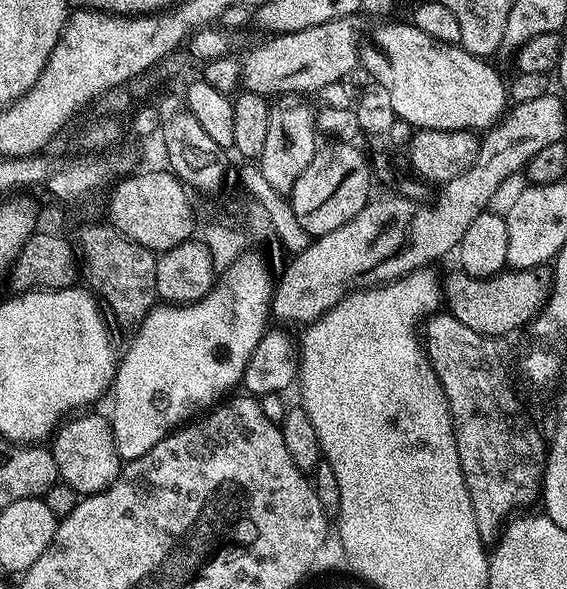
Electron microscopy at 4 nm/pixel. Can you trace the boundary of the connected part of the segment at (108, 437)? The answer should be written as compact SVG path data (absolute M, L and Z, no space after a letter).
M88 414L77 415L72 418L77 418L77 420L69 419L67 422L61 423L51 441L50 451L58 466L59 479L71 486L78 494L94 496L114 483L117 476L120 475L122 461L116 449L111 419L107 415L84 415Z

